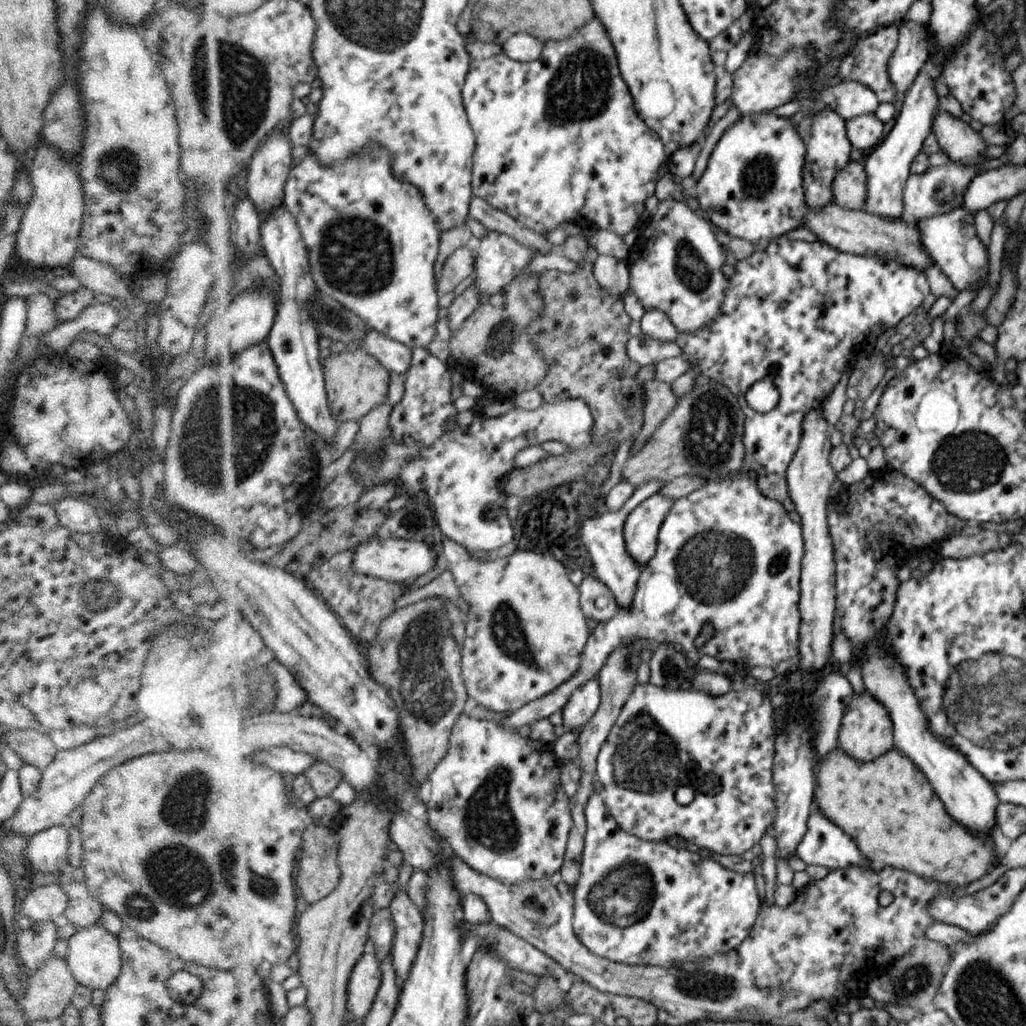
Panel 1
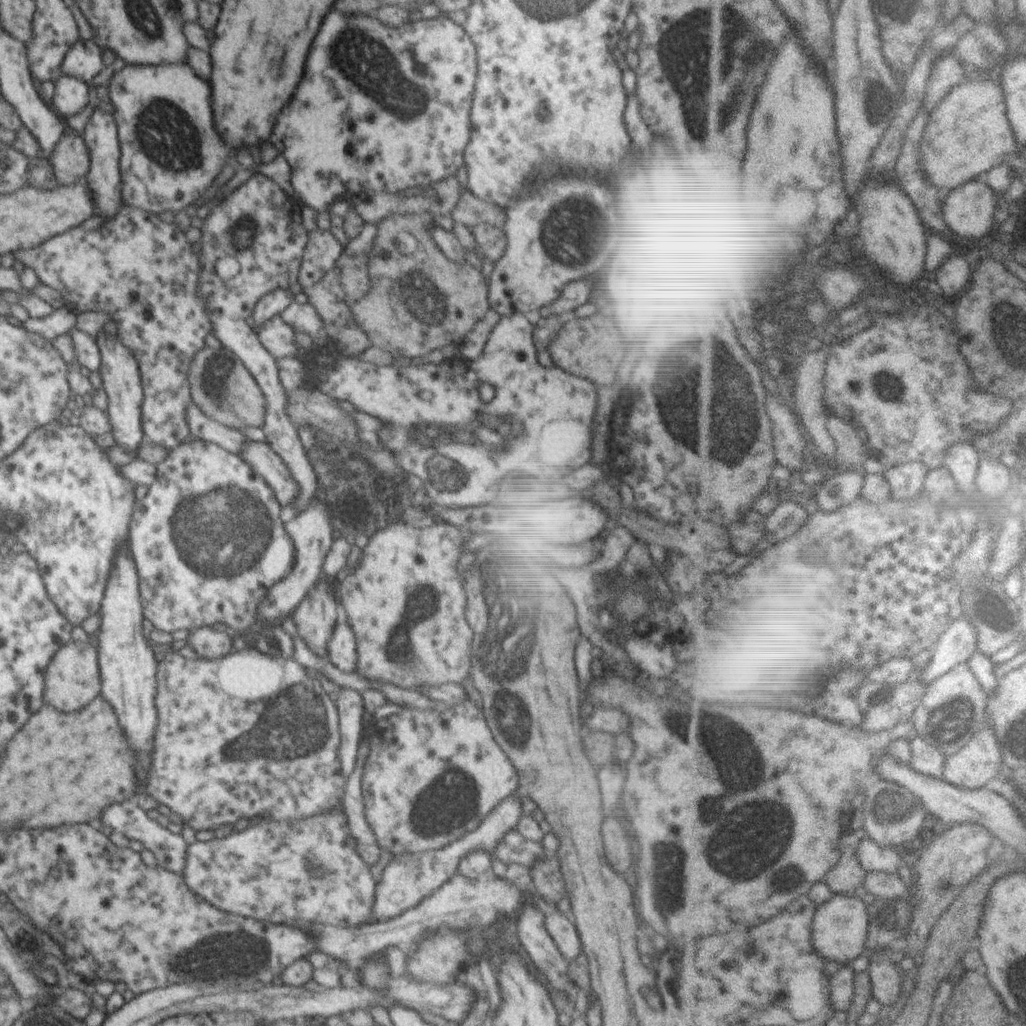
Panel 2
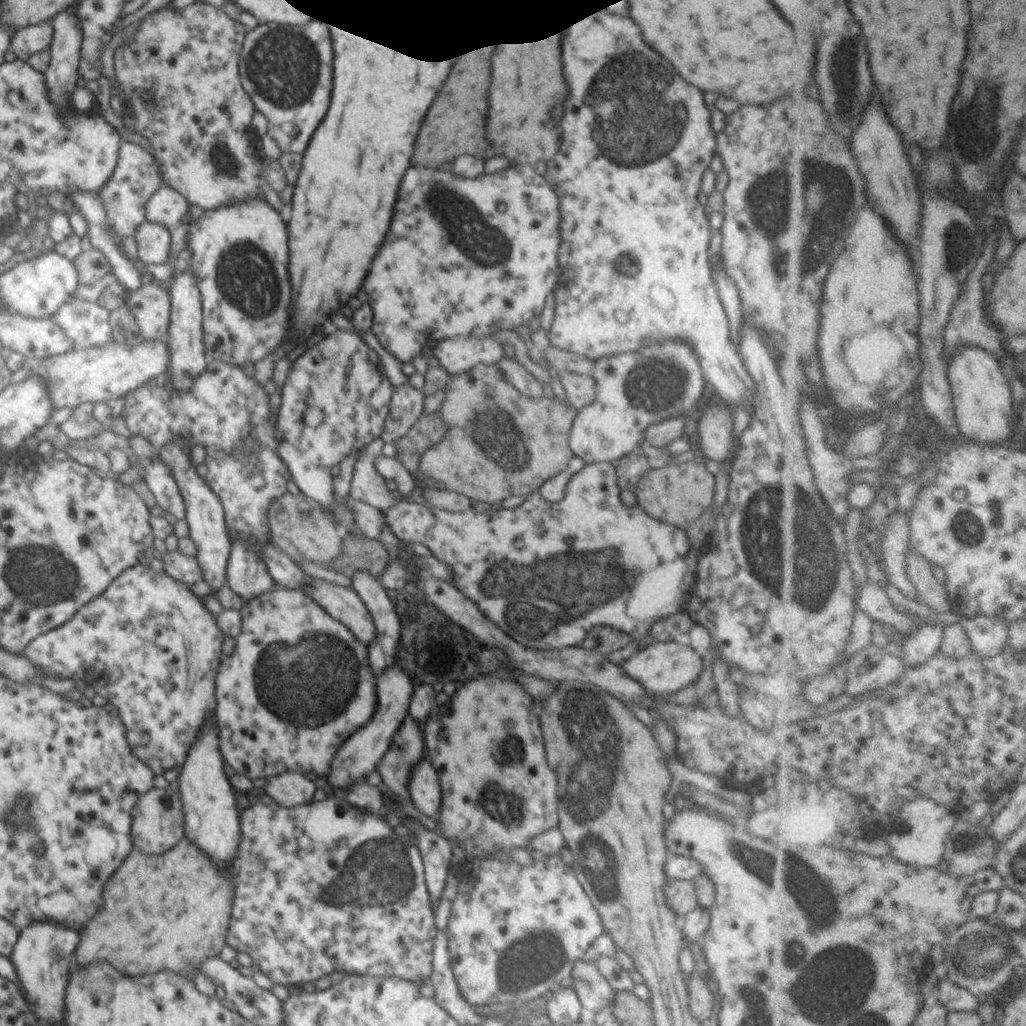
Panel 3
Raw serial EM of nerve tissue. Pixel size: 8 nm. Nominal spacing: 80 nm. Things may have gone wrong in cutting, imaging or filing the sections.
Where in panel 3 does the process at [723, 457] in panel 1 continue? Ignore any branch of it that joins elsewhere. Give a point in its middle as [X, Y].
[299, 526]

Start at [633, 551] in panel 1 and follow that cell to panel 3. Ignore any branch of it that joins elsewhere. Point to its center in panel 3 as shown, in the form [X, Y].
[341, 603]

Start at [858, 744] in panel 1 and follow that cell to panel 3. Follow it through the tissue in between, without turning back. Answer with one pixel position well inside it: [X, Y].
[158, 819]

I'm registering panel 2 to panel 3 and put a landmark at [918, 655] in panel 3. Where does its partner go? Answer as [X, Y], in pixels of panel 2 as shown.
[834, 511]

